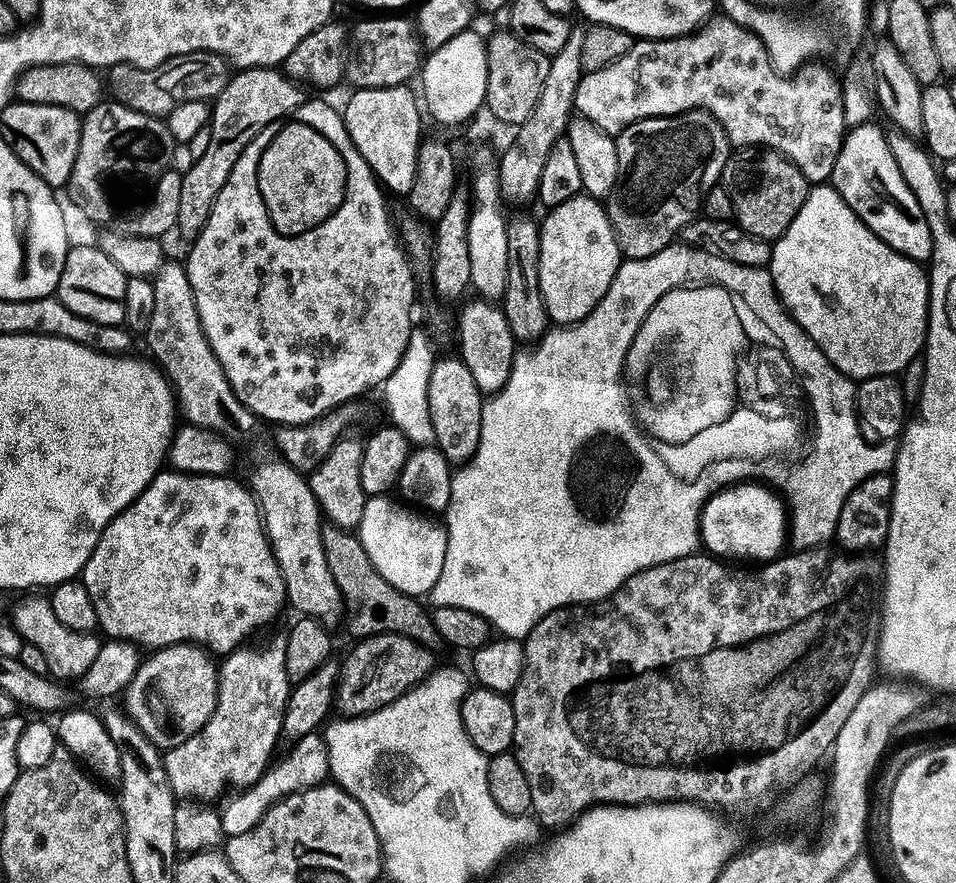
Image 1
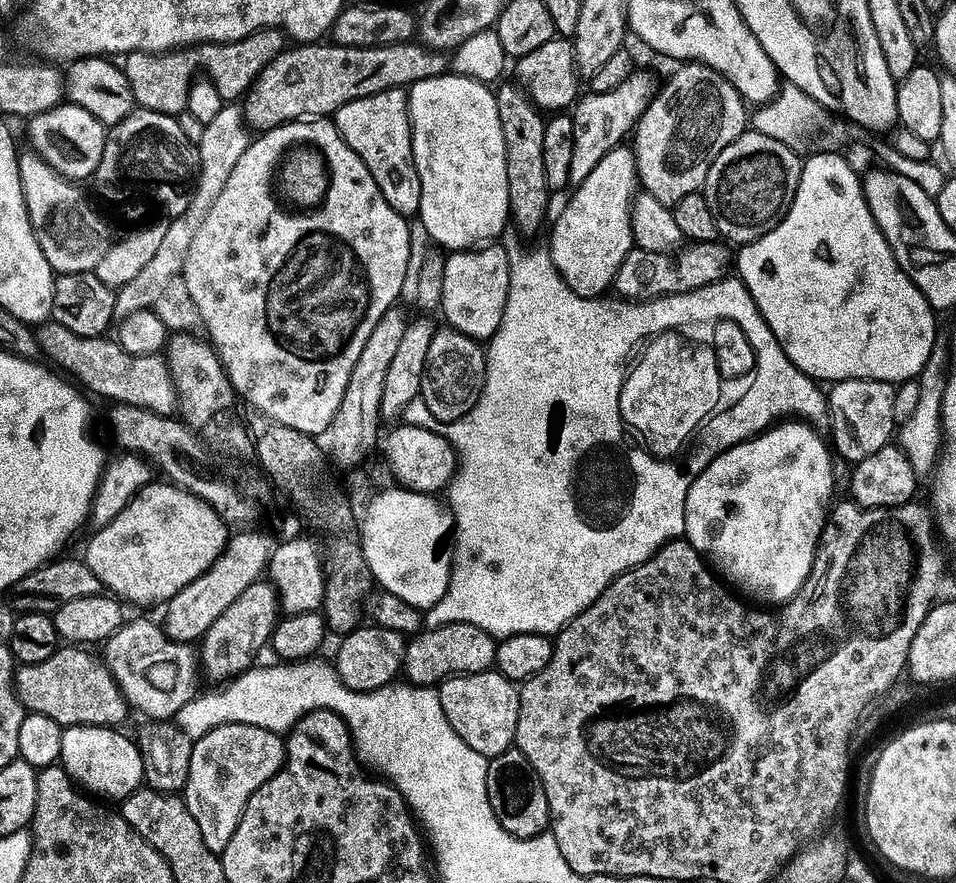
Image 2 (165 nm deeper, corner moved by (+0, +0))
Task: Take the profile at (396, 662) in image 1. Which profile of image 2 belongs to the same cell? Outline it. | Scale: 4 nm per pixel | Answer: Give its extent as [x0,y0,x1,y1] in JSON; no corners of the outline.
[403,624,497,686]

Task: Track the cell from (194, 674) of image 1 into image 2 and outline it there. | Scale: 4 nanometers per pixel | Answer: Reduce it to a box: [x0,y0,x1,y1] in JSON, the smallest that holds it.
[198,582,281,682]

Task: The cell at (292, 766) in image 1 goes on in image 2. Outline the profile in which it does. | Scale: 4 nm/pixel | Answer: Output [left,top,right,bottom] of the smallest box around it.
[182,724,288,854]

